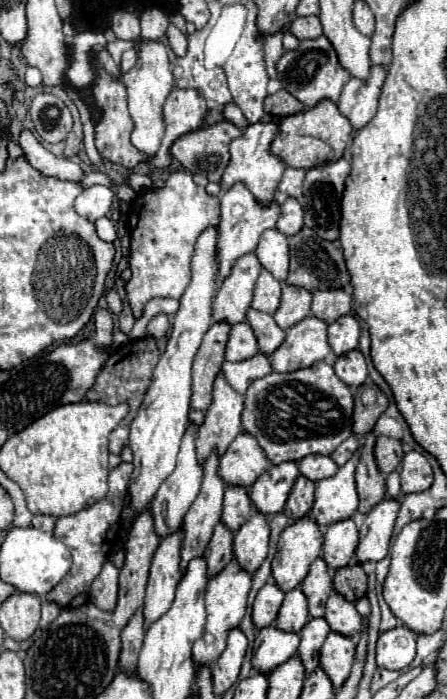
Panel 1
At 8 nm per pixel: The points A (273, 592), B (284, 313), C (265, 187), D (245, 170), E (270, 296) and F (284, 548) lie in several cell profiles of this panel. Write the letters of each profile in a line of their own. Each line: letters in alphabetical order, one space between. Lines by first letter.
A
B
C D
E
F

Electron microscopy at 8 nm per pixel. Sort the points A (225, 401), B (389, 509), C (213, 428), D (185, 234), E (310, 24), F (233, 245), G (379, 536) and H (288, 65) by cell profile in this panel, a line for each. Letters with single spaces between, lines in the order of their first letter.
A C
B G
D
E
F
H

